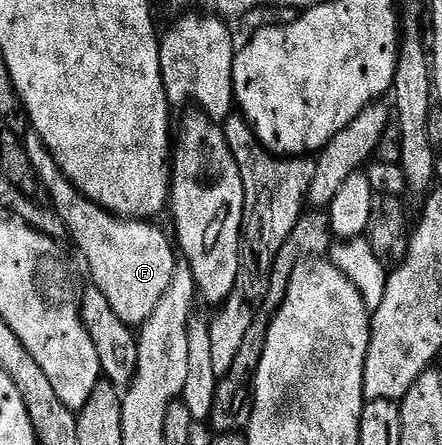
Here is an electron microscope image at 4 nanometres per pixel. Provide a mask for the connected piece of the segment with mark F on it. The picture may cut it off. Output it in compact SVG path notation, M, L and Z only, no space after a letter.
M33 129L27 130L24 136L28 161L32 161L32 169L38 174L41 190L46 190L49 206L54 208L60 217L64 217L64 225L68 232L69 242L78 246L86 267L90 270L93 286L108 297L108 305L112 305L116 317L132 328L141 328L148 317L152 317L152 309L160 303L164 289L174 276L176 266L176 247L171 236L157 227L157 222L140 219L123 218L93 203L56 165L56 157L48 149L48 145Z

